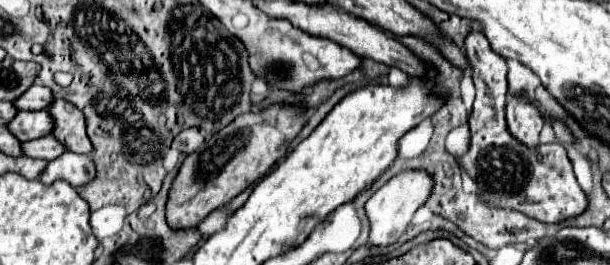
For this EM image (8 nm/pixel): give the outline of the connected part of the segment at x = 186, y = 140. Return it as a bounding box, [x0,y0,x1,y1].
[173,128,203,154]

